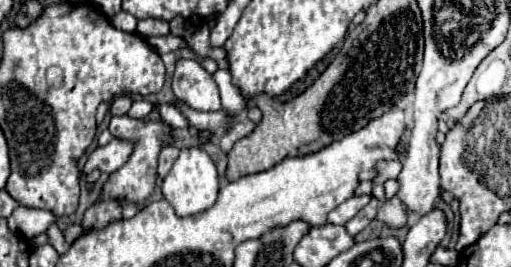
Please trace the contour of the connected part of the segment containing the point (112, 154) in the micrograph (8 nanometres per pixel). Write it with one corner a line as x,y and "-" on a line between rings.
113,138
107,146
103,148
97,148
87,164
85,164
85,172
91,172
95,168
99,168
101,172
115,172
119,170
127,160
129,156
133,154
133,148
135,148
135,142
133,140
121,140
121,138

